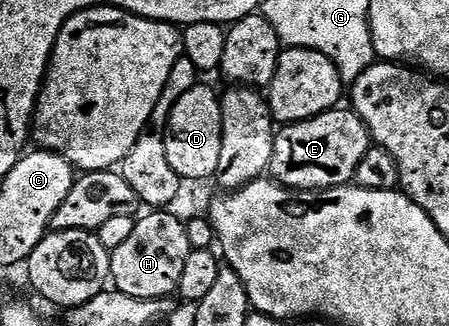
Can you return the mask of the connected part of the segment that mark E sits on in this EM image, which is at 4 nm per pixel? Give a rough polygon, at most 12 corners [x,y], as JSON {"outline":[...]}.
{"outline":[[353,110],[282,126],[267,170],[291,191],[352,184],[371,148]]}

